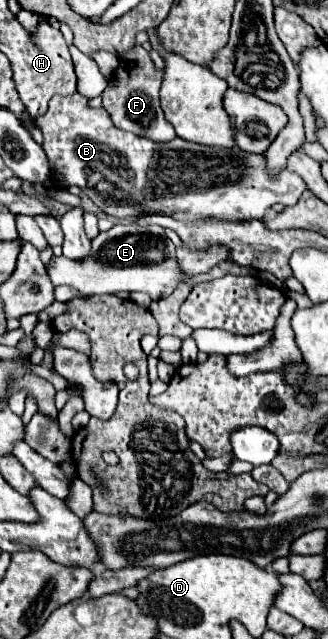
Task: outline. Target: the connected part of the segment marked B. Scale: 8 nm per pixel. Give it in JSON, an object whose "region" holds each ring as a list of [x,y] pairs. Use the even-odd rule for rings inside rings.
{"region":[[[75,92],[73,96],[55,96],[55,98],[51,98],[51,102],[49,102],[49,110],[45,112],[45,114],[41,114],[39,118],[35,118],[35,124],[41,128],[41,132],[43,132],[43,150],[45,150],[45,154],[47,154],[47,158],[49,158],[49,164],[51,164],[51,176],[49,176],[49,180],[43,184],[43,188],[45,188],[45,196],[47,198],[53,198],[53,194],[59,190],[59,188],[63,188],[63,190],[67,190],[69,186],[79,186],[103,212],[107,212],[107,214],[113,214],[113,216],[119,216],[119,218],[133,218],[133,216],[139,216],[139,214],[151,214],[151,212],[155,212],[155,214],[169,214],[169,216],[173,216],[173,218],[179,218],[179,220],[187,220],[187,222],[193,222],[193,220],[205,220],[205,218],[219,218],[219,220],[253,220],[253,218],[263,218],[265,216],[265,210],[267,208],[271,208],[273,204],[283,204],[283,206],[293,206],[297,200],[299,200],[299,196],[301,196],[301,192],[307,188],[305,186],[305,182],[303,182],[303,178],[301,176],[297,176],[295,172],[289,172],[289,170],[279,170],[277,174],[271,174],[269,170],[267,170],[267,156],[265,154],[247,154],[247,152],[243,152],[243,150],[239,150],[237,146],[233,146],[231,150],[223,150],[221,146],[199,146],[197,142],[187,142],[187,140],[183,140],[183,138],[175,138],[175,140],[171,140],[171,142],[167,142],[167,144],[157,144],[157,142],[153,142],[153,140],[147,140],[147,138],[143,138],[143,136],[137,136],[137,134],[131,134],[131,132],[125,132],[125,130],[119,130],[113,122],[111,122],[111,116],[107,114],[107,110],[103,110],[103,108],[91,108],[89,106],[89,98],[85,98],[85,96],[81,96],[79,92]],[[93,174],[97,174],[97,178],[101,180],[101,176],[109,182],[109,188],[97,188],[97,178],[93,176]]]}

